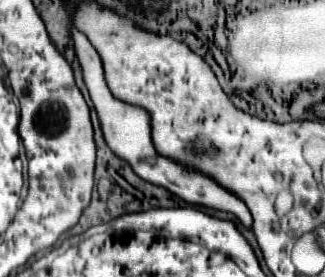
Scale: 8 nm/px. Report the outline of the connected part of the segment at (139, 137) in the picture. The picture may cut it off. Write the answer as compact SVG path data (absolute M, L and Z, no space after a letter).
M71 29L71 39L73 39L73 49L75 49L75 57L83 69L83 81L89 89L89 97L95 105L95 111L99 115L99 123L101 123L101 131L103 131L103 137L105 137L105 143L107 147L123 161L127 161L131 165L131 169L143 179L143 181L149 181L153 185L159 185L159 187L165 187L169 189L173 195L177 195L179 199L191 203L191 205L203 205L203 207L209 207L209 209L215 209L215 211L229 211L233 213L247 229L251 229L251 213L247 209L247 205L237 199L233 193L229 193L227 189L219 187L211 177L207 175L201 175L201 173L191 173L187 167L181 167L179 163L167 159L167 157L161 157L157 155L155 147L153 147L153 141L151 141L151 119L147 115L147 111L143 111L141 107L135 107L135 105L129 105L129 103L123 103L119 99L115 99L105 83L105 77L103 77L103 63L101 63L101 57L99 53L95 51L95 47L89 43L89 39L77 31L77 29Z

